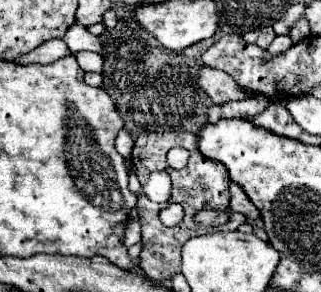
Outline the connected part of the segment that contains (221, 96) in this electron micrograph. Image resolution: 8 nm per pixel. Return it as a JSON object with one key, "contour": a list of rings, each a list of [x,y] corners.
{"contour":[[[206,66],[200,70],[200,86],[214,100],[214,104],[224,104],[230,100],[244,100],[254,96],[254,92],[242,92],[242,88],[238,88],[238,84],[226,72],[218,72]]]}

